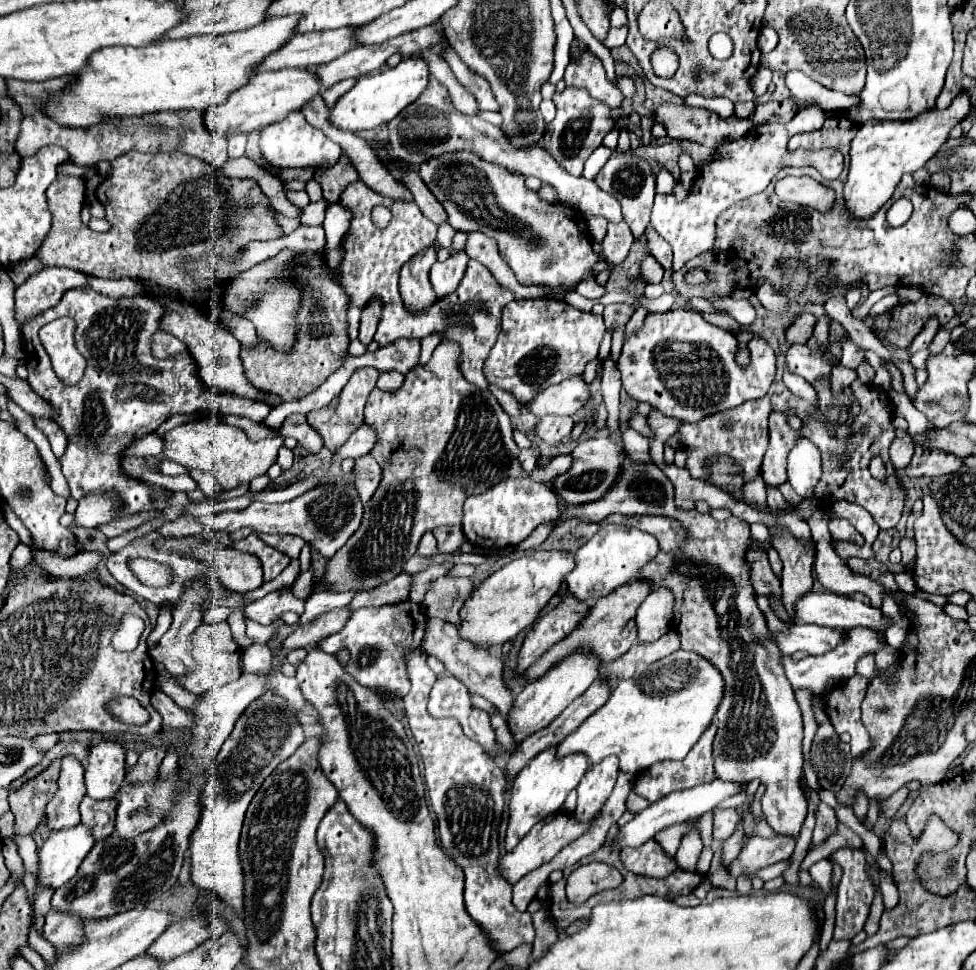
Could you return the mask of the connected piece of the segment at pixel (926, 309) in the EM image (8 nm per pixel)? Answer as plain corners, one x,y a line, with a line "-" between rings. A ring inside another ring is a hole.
923,294
917,302
897,304
889,312
877,316
875,330
877,334
883,334
893,346
907,348
913,342
913,338
923,330
929,318
937,316
939,324
943,326
953,318
953,314
955,310
947,300

